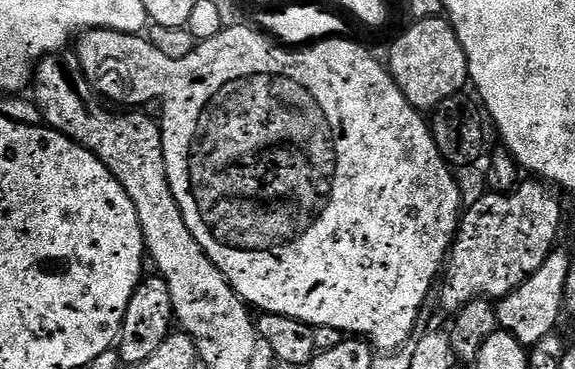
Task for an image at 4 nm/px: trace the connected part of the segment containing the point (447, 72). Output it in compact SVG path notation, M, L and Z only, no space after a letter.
M444 16L436 17L435 19L413 21L410 26L410 29L390 47L387 68L389 74L395 79L399 91L403 91L405 98L414 107L422 111L432 111L436 109L439 103L443 103L443 99L451 99L458 96L464 90L461 88L464 85L468 86L470 84L469 60L459 43L457 33Z

